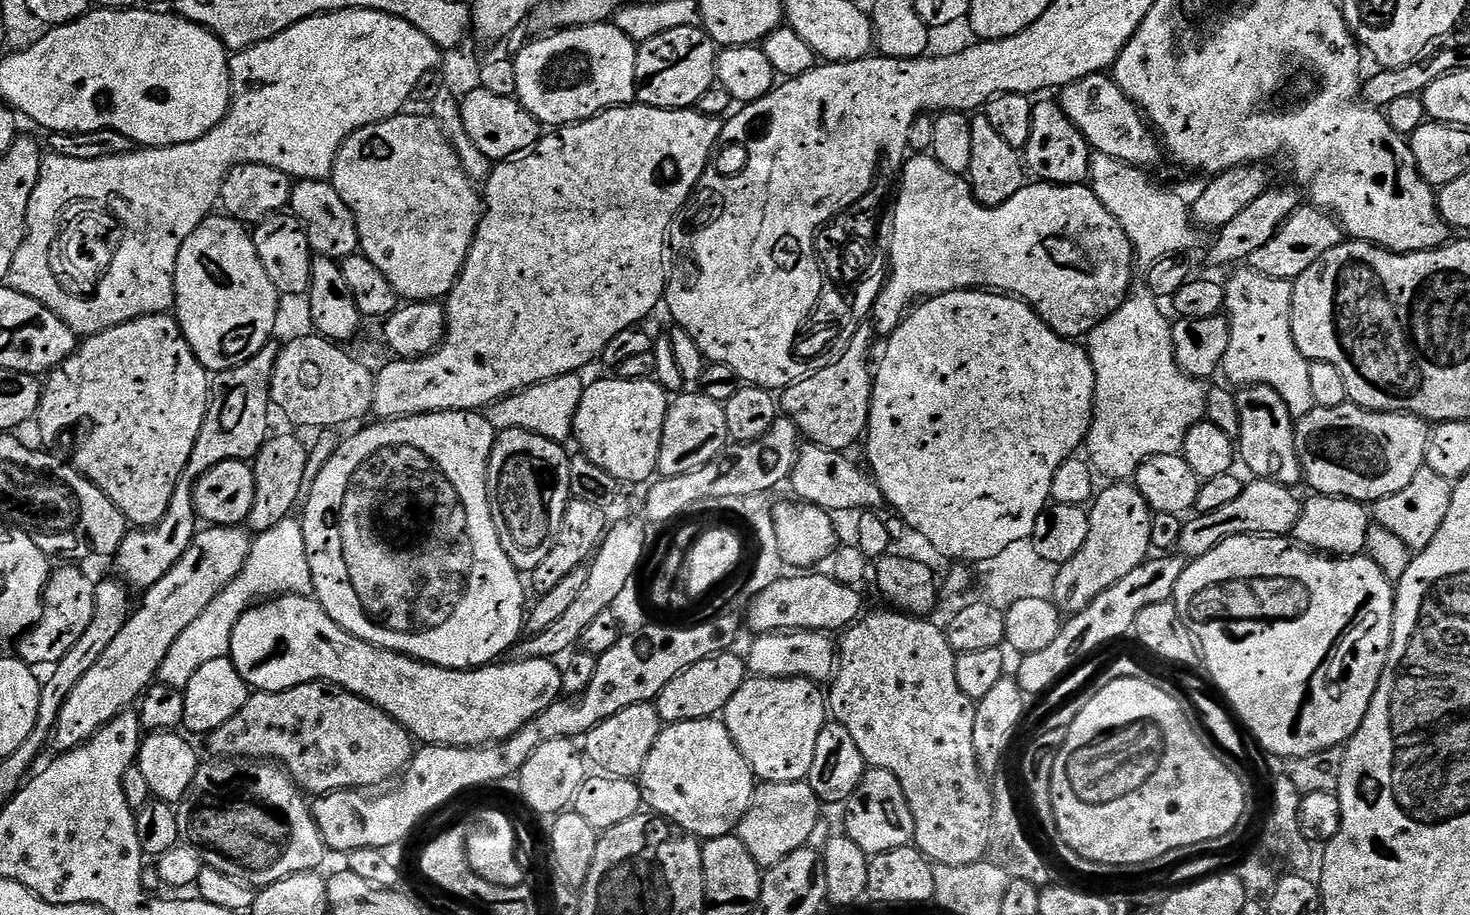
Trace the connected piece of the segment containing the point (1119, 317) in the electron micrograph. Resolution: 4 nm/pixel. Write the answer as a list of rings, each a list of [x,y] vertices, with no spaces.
[[[1147,286],[1133,287],[1122,306],[1118,306],[1110,318],[1095,324],[1086,337],[1088,356],[1096,375],[1096,404],[1092,408],[1086,456],[1093,469],[1101,477],[1109,476],[1107,479],[1112,482],[1131,481],[1137,468],[1150,458],[1183,453],[1186,435],[1206,416],[1209,389],[1203,381],[1186,375],[1178,366],[1173,346],[1173,323],[1156,304],[1159,304],[1157,297]]]

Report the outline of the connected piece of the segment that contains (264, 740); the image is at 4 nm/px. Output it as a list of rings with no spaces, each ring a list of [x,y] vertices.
[[[325,680],[281,692],[253,691],[246,704],[206,742],[220,758],[249,756],[279,764],[297,788],[313,797],[327,792],[383,789],[404,775],[414,755],[412,733],[393,716]]]

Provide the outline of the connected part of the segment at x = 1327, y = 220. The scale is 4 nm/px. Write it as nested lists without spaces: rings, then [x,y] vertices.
[[[1301,206],[1283,226],[1276,231],[1274,238],[1262,246],[1262,250],[1250,254],[1246,261],[1247,267],[1258,270],[1258,274],[1269,275],[1270,278],[1284,279],[1294,282],[1322,254],[1334,250],[1338,245],[1345,243],[1346,233],[1340,226],[1340,221],[1335,216],[1315,206]]]

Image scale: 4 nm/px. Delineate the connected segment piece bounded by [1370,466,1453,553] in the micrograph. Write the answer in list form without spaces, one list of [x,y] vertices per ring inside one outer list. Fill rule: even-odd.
[[[1425,466],[1418,470],[1418,474],[1414,474],[1414,479],[1405,488],[1398,490],[1398,494],[1390,494],[1375,501],[1370,512],[1379,527],[1390,530],[1390,534],[1398,534],[1398,538],[1402,538],[1402,542],[1406,542],[1406,546],[1417,553],[1434,542],[1434,534],[1438,534],[1446,513],[1450,511],[1452,489],[1453,485],[1449,481],[1435,476]]]

